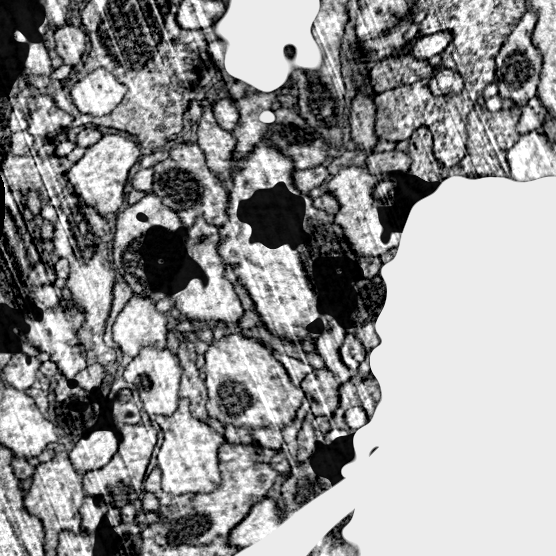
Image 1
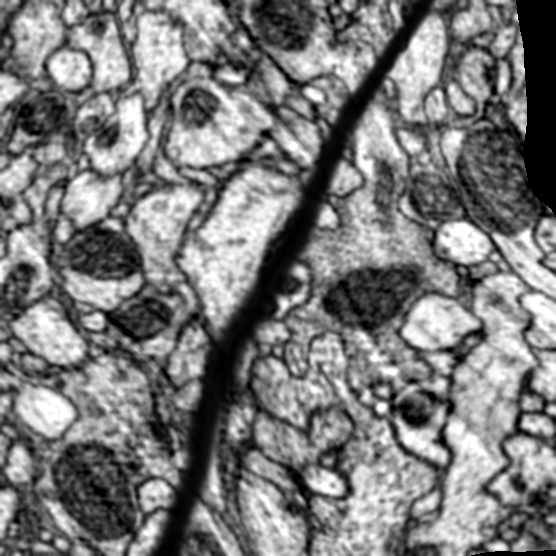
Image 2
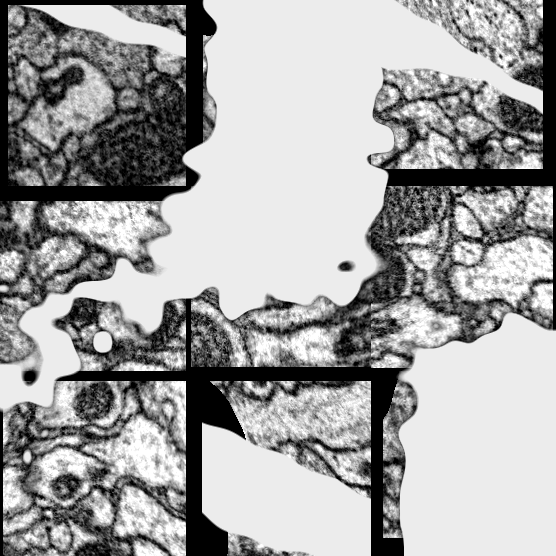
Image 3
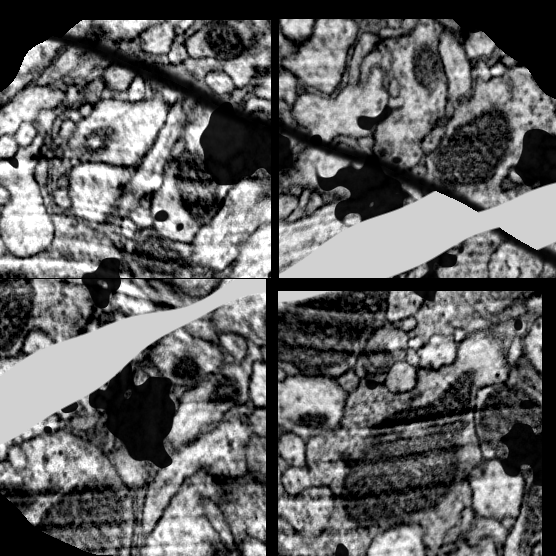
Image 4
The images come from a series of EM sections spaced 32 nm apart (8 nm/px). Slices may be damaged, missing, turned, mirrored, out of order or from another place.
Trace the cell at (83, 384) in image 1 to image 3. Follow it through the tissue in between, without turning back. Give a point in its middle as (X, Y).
(59, 537)

